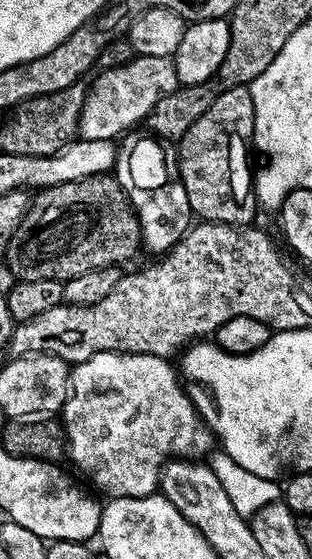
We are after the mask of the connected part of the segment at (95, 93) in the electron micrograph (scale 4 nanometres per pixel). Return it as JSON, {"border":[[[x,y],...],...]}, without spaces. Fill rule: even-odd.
{"border":[[[132,56],[125,66],[112,66],[104,70],[92,86],[87,87],[84,95],[84,107],[80,113],[80,138],[86,140],[116,140],[123,130],[131,128],[135,122],[143,123],[154,104],[165,101],[180,81],[171,58],[162,56]]]}

